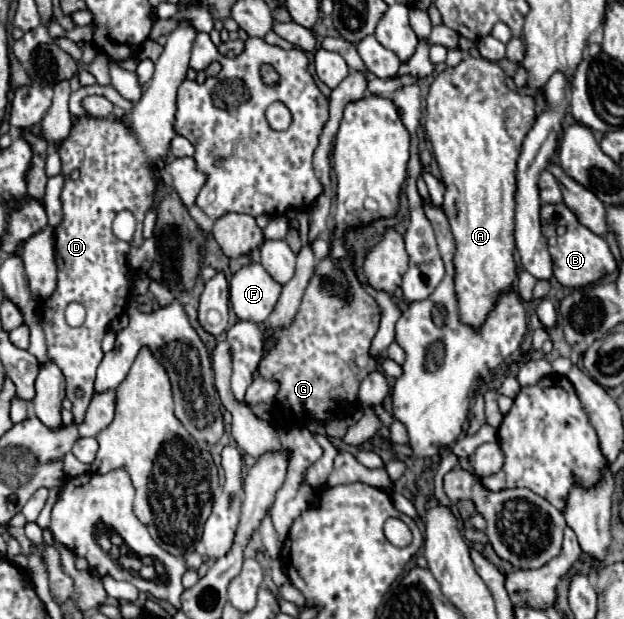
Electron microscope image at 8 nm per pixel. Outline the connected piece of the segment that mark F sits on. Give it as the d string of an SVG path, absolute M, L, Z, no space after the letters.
M258 262L242 266L230 278L232 310L238 318L250 318L258 324L268 320L280 292L282 286L278 286Z

